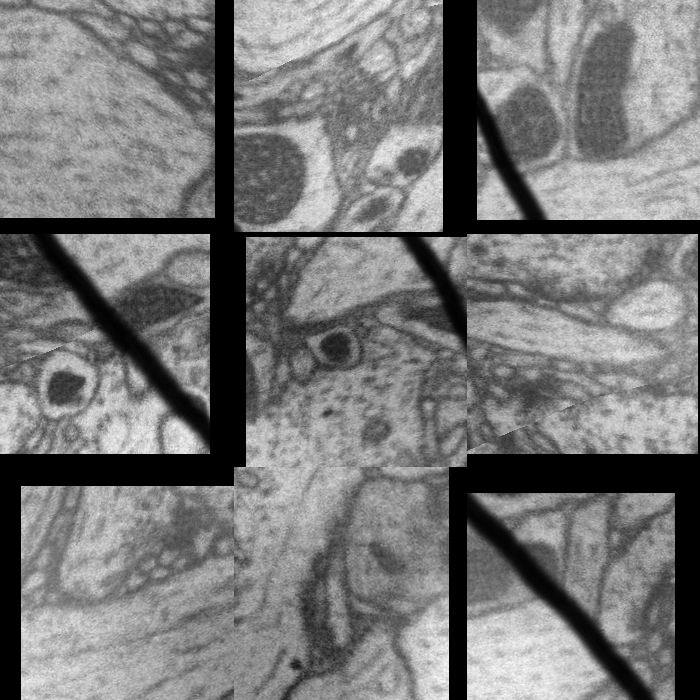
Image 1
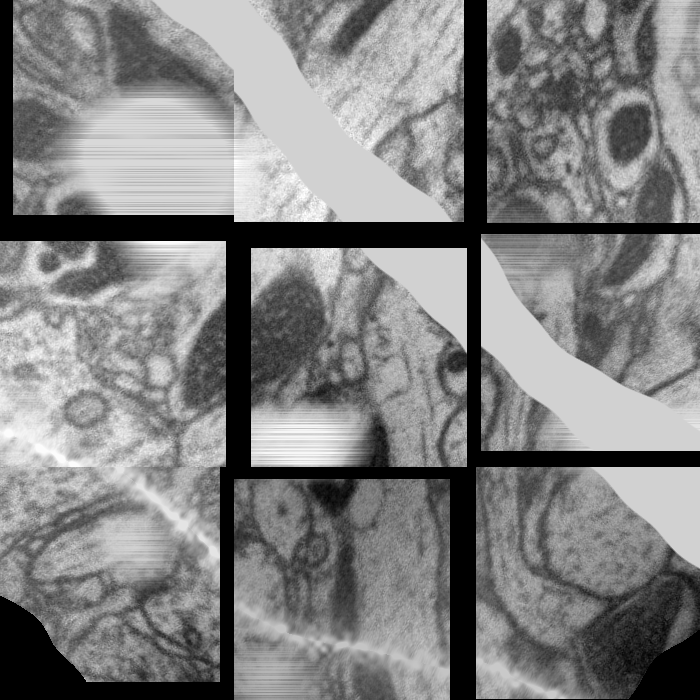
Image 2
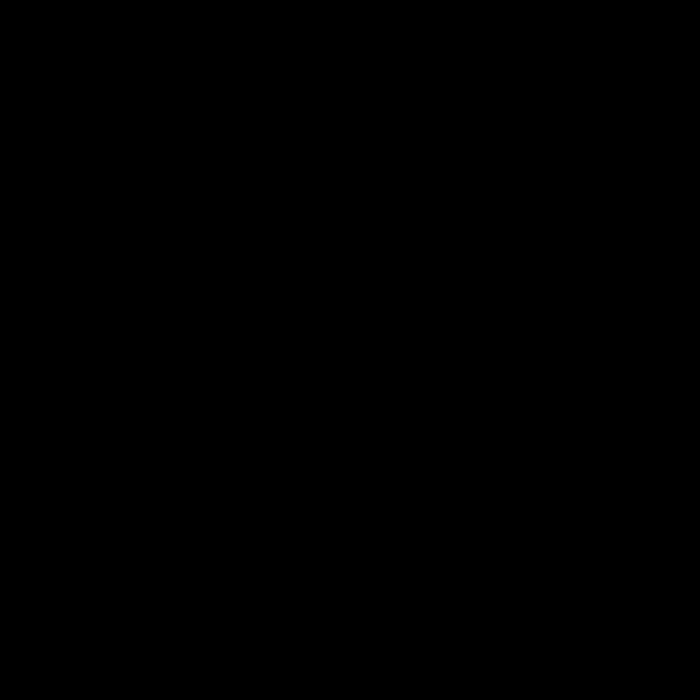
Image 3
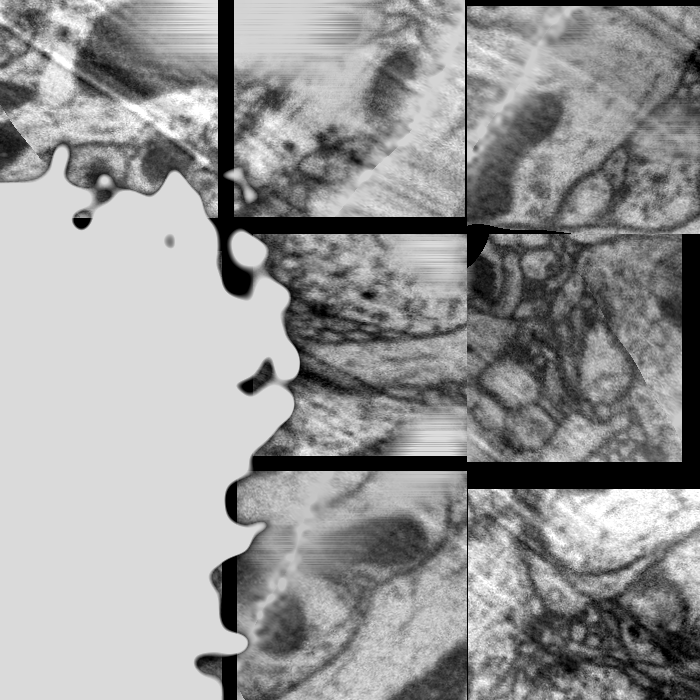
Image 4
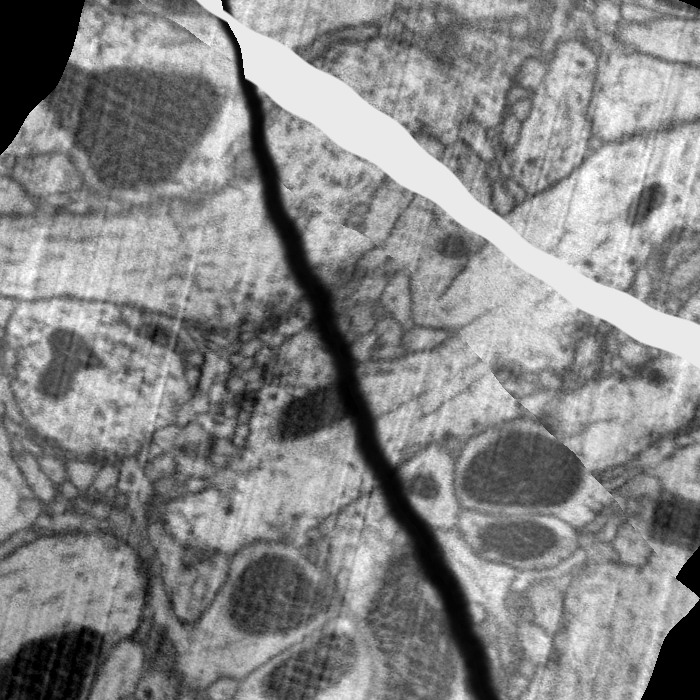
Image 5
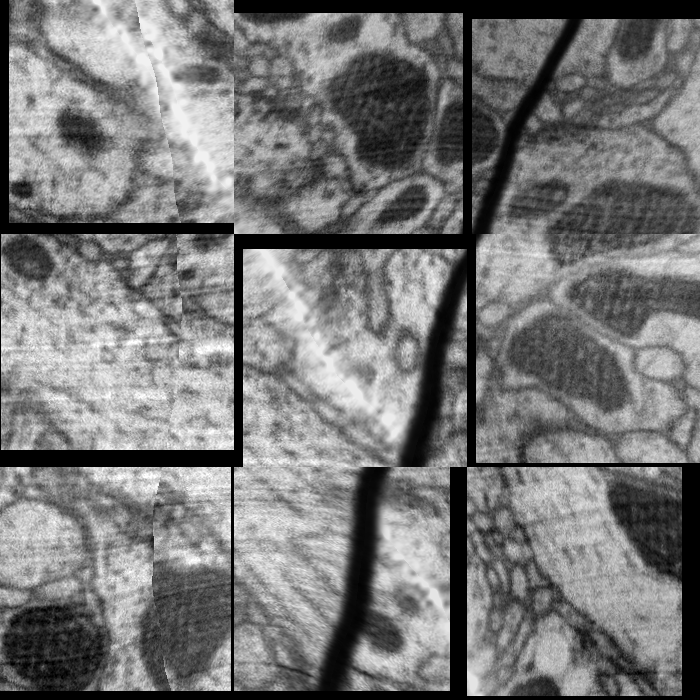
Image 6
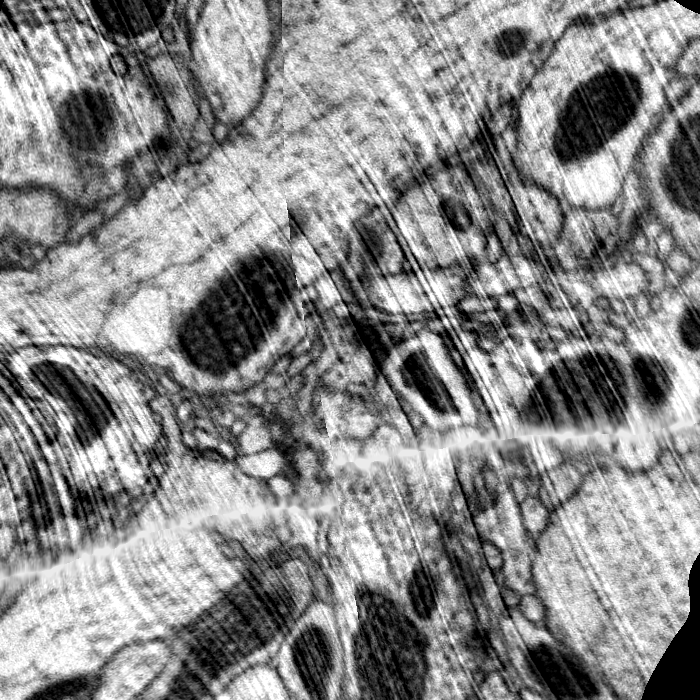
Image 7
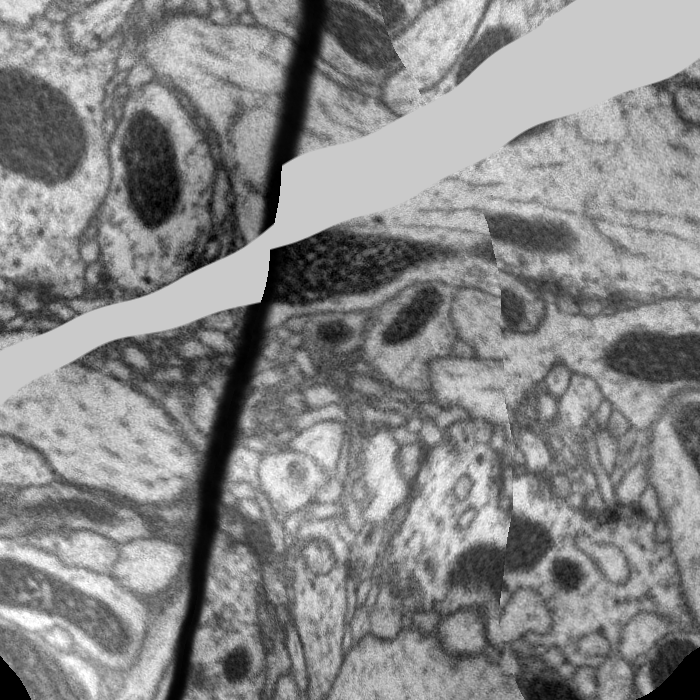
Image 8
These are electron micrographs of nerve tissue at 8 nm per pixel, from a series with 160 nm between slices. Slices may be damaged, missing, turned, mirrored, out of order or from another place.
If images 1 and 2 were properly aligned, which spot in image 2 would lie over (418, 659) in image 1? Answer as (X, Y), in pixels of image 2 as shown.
(552, 579)

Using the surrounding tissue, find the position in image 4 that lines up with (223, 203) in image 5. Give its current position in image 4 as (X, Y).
(298, 438)

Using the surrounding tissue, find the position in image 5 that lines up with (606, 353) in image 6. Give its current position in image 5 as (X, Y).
(238, 656)

